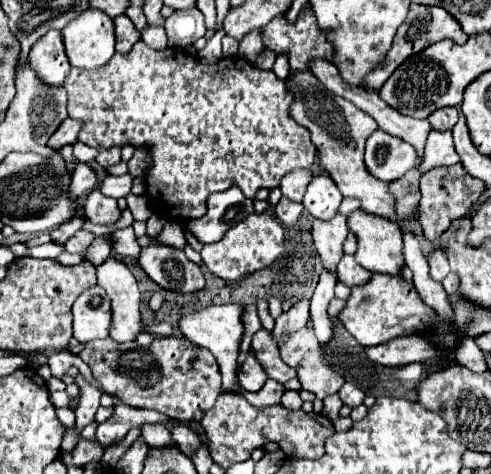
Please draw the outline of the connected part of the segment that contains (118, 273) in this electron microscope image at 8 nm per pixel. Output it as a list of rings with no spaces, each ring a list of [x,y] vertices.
[[[110,257],[98,267],[98,285],[106,289],[112,303],[110,337],[118,343],[128,343],[142,331],[140,291],[130,269],[118,259]]]

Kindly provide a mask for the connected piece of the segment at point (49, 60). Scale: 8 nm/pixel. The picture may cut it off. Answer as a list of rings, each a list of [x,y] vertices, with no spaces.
[[[56,29],[48,31],[44,37],[40,37],[32,45],[30,65],[46,85],[50,85],[50,87],[64,85],[64,79],[70,71],[70,63],[66,59],[60,31],[56,31]]]

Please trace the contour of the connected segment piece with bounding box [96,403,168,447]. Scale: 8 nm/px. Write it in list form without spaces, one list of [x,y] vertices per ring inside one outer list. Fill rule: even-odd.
[[[116,405],[114,413],[108,421],[100,423],[96,429],[96,441],[108,447],[110,443],[122,439],[132,427],[140,427],[144,423],[160,423],[168,417],[160,415],[158,411],[146,411],[146,409],[132,409],[126,405]]]

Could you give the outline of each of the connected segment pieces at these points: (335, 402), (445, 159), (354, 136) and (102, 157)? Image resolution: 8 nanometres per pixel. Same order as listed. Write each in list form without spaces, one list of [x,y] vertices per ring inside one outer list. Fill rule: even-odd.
[[[330,395],[324,399],[324,409],[322,409],[322,415],[328,417],[330,421],[336,421],[338,419],[338,411],[342,407],[342,401],[338,395]]]
[[[430,131],[428,145],[424,151],[424,163],[418,167],[422,173],[434,167],[450,167],[460,163],[458,153],[454,151],[454,141],[450,131]]]
[[[298,71],[298,75],[288,75],[290,85],[286,85],[288,91],[294,95],[294,103],[290,107],[290,117],[302,127],[306,127],[312,135],[312,143],[318,149],[320,155],[320,165],[322,169],[332,177],[332,181],[338,185],[340,193],[344,197],[356,197],[362,201],[362,207],[366,213],[380,215],[386,219],[392,219],[396,223],[396,213],[394,213],[394,197],[388,193],[388,185],[384,181],[374,179],[362,161],[364,155],[364,143],[372,135],[378,125],[370,115],[360,111],[354,103],[346,101],[344,97],[334,95],[310,71]]]
[[[112,147],[112,149],[106,149],[106,151],[100,151],[96,155],[96,163],[102,165],[102,167],[108,167],[108,165],[116,165],[120,163],[120,147]]]

